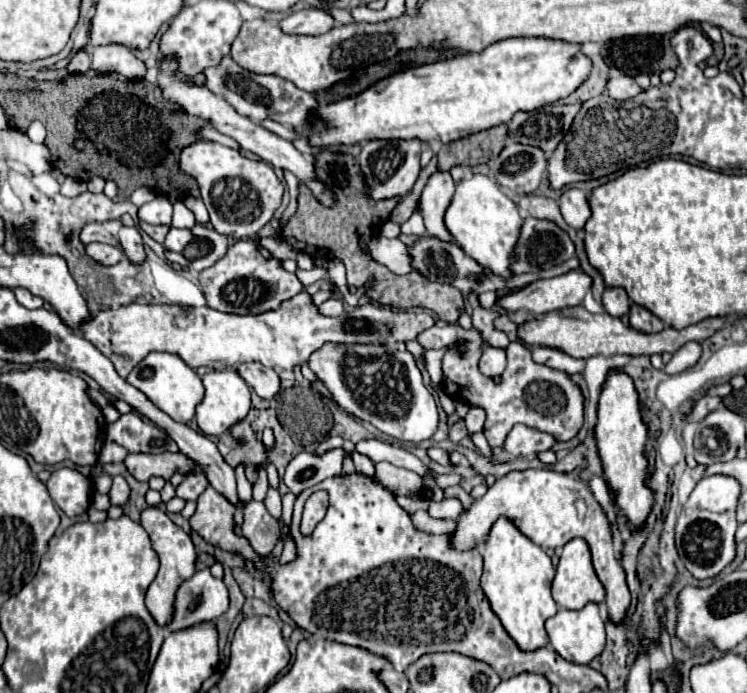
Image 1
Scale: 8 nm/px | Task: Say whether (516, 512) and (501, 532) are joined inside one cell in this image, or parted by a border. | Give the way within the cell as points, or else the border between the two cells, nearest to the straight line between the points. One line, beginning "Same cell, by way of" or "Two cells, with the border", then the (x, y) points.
Two cells, with the border (481, 548), (483, 548), (484, 543), (487, 541), (493, 524), (499, 518), (505, 517), (511, 520), (529, 540), (532, 540), (544, 551), (549, 552)

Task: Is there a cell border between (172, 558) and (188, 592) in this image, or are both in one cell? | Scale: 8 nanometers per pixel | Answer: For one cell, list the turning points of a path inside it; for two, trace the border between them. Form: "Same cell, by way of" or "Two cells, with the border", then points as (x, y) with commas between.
Two cells, with the border (165, 627), (168, 619), (172, 618), (172, 603), (175, 601), (175, 594), (179, 589), (180, 583), (191, 578), (196, 571)

